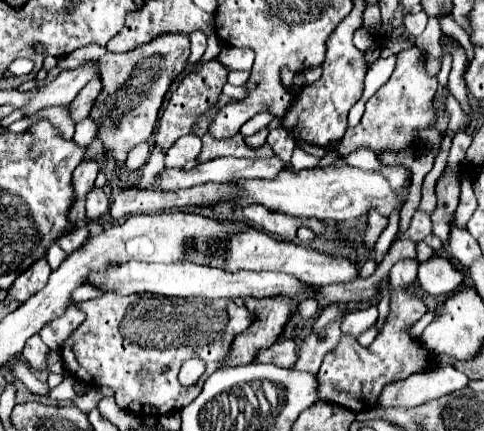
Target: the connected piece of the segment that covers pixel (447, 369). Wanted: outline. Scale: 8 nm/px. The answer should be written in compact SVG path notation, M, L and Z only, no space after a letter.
M444 366L426 374L412 374L406 378L406 384L390 384L390 388L382 392L378 406L404 408L410 404L422 404L422 400L432 400L434 396L442 396L466 384L468 378L462 372L454 370L452 366Z

